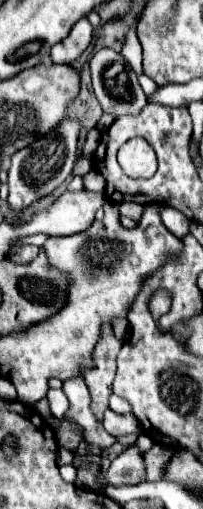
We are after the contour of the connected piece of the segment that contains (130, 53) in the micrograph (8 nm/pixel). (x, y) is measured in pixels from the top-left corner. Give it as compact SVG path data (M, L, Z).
M136 22L130 26L128 34L126 34L126 40L124 40L124 46L120 50L120 54L124 56L124 60L132 66L132 70L136 74L142 74L142 50L140 50L140 42L136 38Z

